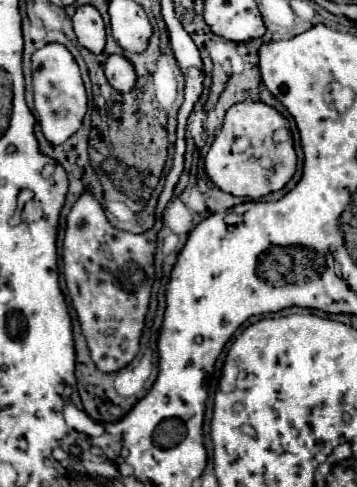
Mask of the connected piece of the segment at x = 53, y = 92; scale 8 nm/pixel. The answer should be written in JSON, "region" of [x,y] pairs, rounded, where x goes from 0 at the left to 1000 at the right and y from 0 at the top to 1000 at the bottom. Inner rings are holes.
{"region":[[[134,88],[129,97],[106,101],[90,113],[95,138],[95,216],[112,236],[112,257],[123,281],[146,298],[171,298],[230,261],[230,244],[246,228],[246,199],[224,158],[218,129],[207,125],[202,109],[168,88]]]}

